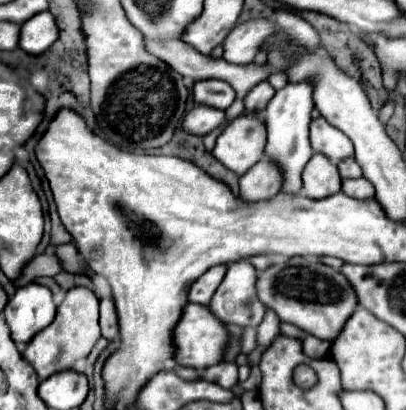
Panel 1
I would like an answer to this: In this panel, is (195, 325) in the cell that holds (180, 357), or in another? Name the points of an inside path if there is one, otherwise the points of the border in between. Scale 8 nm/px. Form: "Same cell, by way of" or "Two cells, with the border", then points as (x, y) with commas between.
Same cell, by way of (186, 349)

